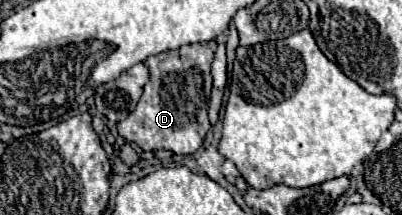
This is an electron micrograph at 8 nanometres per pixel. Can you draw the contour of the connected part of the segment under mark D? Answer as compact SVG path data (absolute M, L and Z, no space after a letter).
M217 43L185 45L177 51L165 51L145 61L149 69L149 83L137 103L137 107L125 117L117 131L127 143L137 143L143 151L169 149L177 155L195 153L203 141L211 123L207 119L207 101L211 95L211 61Z

